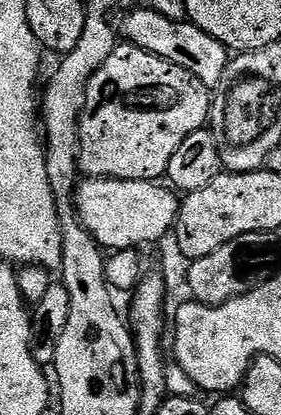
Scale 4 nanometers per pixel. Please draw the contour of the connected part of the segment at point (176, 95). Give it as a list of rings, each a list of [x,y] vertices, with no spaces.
[[[127,42],[117,43],[114,54],[106,58],[104,65],[92,75],[92,81],[88,83],[88,93],[84,103],[84,113],[80,116],[80,163],[79,171],[88,178],[99,178],[102,180],[155,180],[159,181],[165,175],[170,166],[170,158],[174,158],[174,153],[190,134],[201,131],[209,123],[210,109],[214,103],[210,90],[190,70],[182,70],[182,66],[174,66],[174,62],[166,62],[154,54],[150,54],[141,48],[135,48],[133,44]]]

